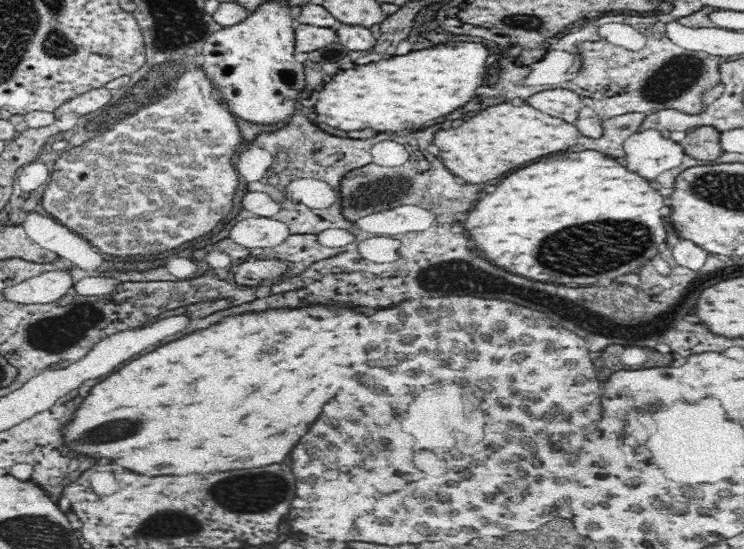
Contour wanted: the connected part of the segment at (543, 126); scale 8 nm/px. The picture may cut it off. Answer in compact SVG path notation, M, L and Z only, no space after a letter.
M506 102L488 106L458 128L436 132L434 144L440 150L438 156L454 174L462 176L470 184L480 184L494 180L512 168L520 168L540 156L566 150L574 146L580 136L575 123L544 114L528 104L514 106Z

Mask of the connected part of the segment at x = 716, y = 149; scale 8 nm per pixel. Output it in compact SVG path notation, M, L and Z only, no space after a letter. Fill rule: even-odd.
M710 125L689 130L679 143L684 147L686 155L704 163L718 162L724 152L720 146L720 132Z

